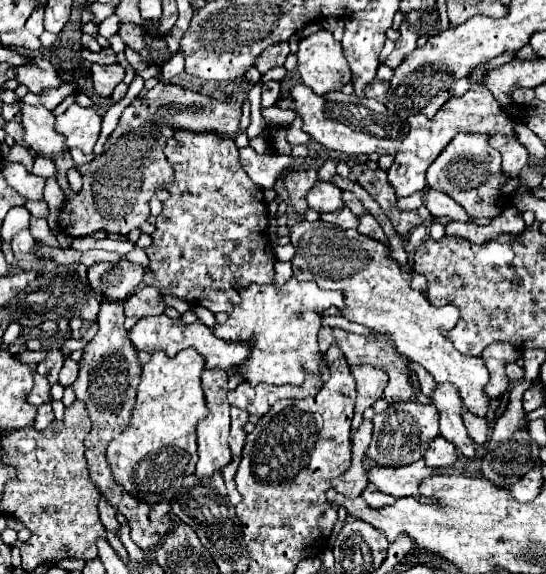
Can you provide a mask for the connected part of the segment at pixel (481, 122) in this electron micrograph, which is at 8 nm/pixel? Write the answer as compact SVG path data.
M480 64L470 72L470 88L464 96L452 96L434 118L426 118L422 114L410 116L410 132L408 138L402 142L402 148L398 150L398 156L394 158L394 164L388 168L388 180L396 188L398 196L410 196L426 186L426 170L430 164L438 158L438 154L450 144L450 140L460 132L480 132L490 136L490 146L502 154L502 172L510 178L518 178L520 170L528 162L528 148L520 144L516 126L520 122L518 116L508 114L500 102L494 98L494 94L486 88L484 76L490 72L488 64Z

